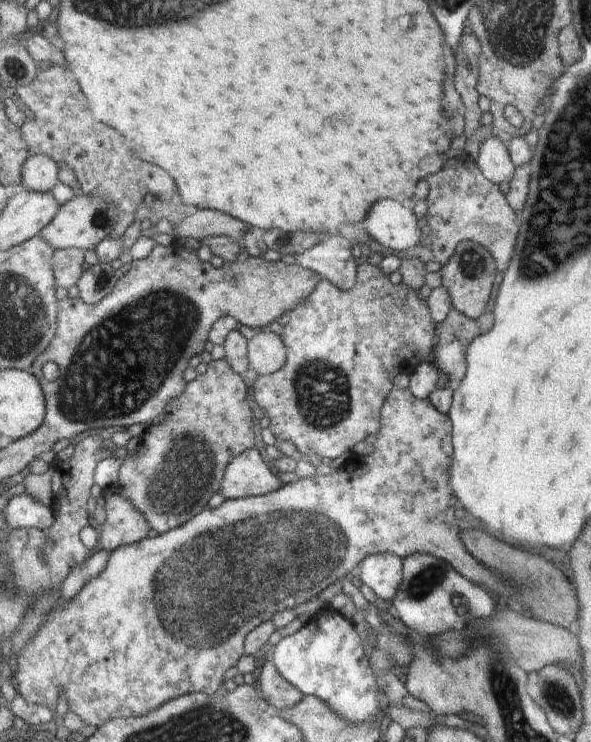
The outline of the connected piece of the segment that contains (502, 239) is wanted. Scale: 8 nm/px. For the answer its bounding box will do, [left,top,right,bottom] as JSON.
[425,152,519,272]

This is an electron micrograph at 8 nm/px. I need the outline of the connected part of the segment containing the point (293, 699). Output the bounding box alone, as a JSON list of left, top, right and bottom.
[260,656,303,712]

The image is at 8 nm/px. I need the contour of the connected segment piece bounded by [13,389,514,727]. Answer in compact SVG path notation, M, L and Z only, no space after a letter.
M392 389L390 394L386 397L384 401L384 406L382 406L382 414L380 414L380 424L382 424L382 428L380 428L380 432L378 432L378 436L376 436L376 444L374 444L374 452L372 454L358 454L358 456L354 456L352 460L348 460L346 462L346 468L344 470L339 470L335 474L328 475L317 475L315 478L300 478L296 480L296 482L291 482L288 484L282 485L278 490L269 492L265 495L253 496L253 497L244 497L241 499L228 499L225 500L218 508L210 508L206 506L206 508L202 509L202 512L195 514L190 520L187 520L185 523L180 523L178 527L174 527L172 530L168 531L164 534L159 534L159 536L154 536L154 538L143 538L138 542L135 542L131 545L121 546L115 548L112 551L112 554L109 556L106 568L97 576L88 579L82 590L70 601L65 607L59 606L58 604L54 606L52 611L48 616L48 621L45 623L46 626L43 626L37 636L28 643L22 644L22 648L14 649L14 657L13 657L13 667L15 671L15 678L18 684L18 692L20 692L21 697L26 700L26 702L34 703L34 704L43 704L47 706L50 710L55 712L56 700L58 698L58 686L64 690L66 693L66 698L68 700L69 708L72 712L75 712L88 726L100 726L104 724L107 720L120 717L126 718L126 716L142 716L142 714L146 714L146 712L150 712L150 710L154 710L154 708L158 708L160 704L164 704L166 700L172 700L172 698L176 698L176 696L182 696L182 694L188 694L188 692L202 692L207 695L216 695L220 693L223 688L224 674L226 674L226 670L230 670L232 666L235 666L237 662L240 660L240 657L245 654L245 650L243 647L245 636L251 631L254 630L259 624L262 624L264 621L272 621L273 616L277 612L282 612L286 609L292 609L298 604L302 604L307 600L315 599L318 592L321 590L328 589L328 586L336 582L338 579L343 579L349 577L352 569L361 563L364 558L368 555L375 555L376 553L392 553L396 556L399 556L401 559L407 556L412 556L414 553L422 553L427 555L434 555L439 559L445 560L446 563L450 564L454 570L459 575L462 575L464 578L467 578L469 581L473 583L486 584L489 589L493 592L493 596L496 597L497 600L500 600L498 596L506 596L506 594L511 595L511 590L513 589L514 584L507 579L502 579L499 575L495 575L491 569L485 567L479 560L476 560L469 552L466 550L464 543L461 541L461 529L460 529L460 519L456 517L454 511L460 505L459 500L456 498L455 492L453 488L449 486L449 465L453 462L453 424L448 415L444 413L438 412L434 405L428 399L417 399L409 389Z

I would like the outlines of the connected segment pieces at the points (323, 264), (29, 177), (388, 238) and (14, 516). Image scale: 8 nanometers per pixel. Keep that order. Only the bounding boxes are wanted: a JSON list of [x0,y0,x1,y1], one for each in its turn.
[[296,234,358,290],[21,155,59,193],[362,199,422,254],[3,492,53,529]]

